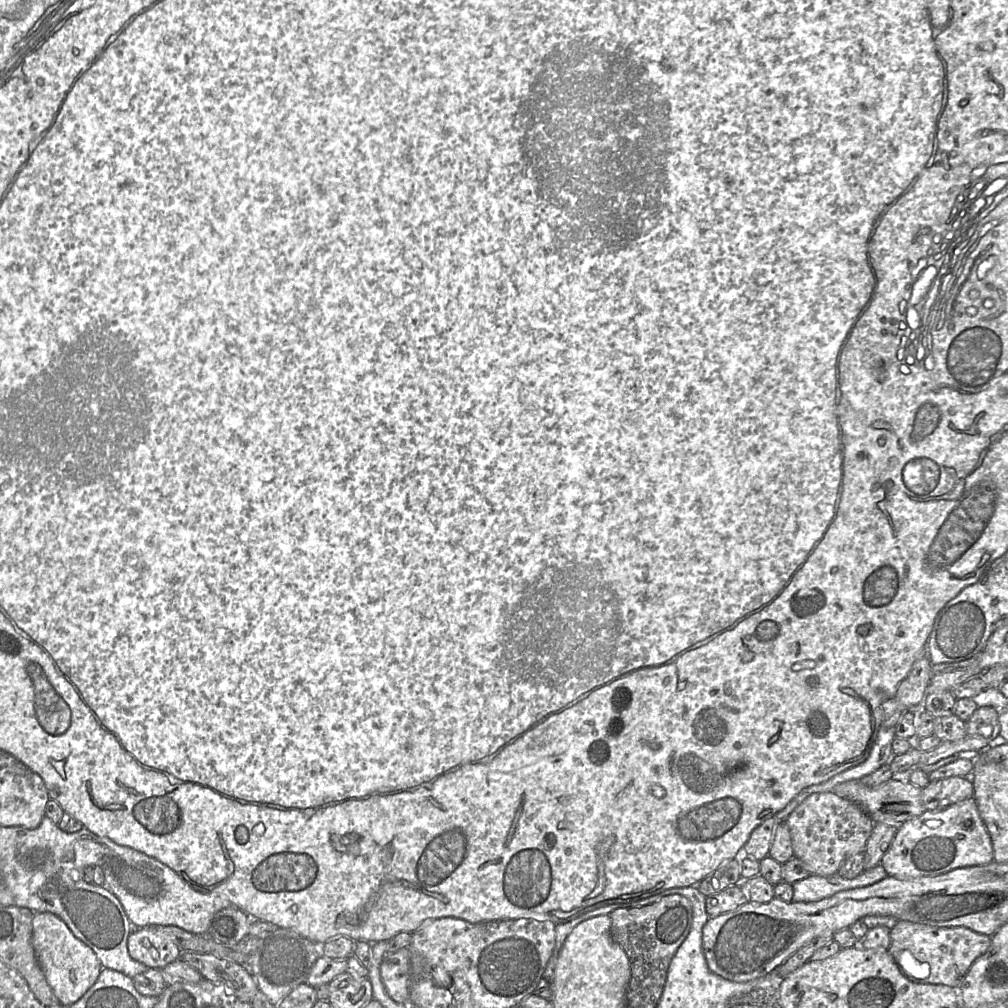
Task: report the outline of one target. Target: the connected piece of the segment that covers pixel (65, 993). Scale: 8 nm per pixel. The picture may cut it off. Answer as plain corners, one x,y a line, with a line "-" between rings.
37,912
32,920
32,945
38,963
59,1003
69,1007
95,984
102,965
94,951
77,939
58,916

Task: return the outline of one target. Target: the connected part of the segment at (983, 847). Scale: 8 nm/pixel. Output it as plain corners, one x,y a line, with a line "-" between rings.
973,797
941,811
926,810
902,823
883,855
880,865
887,876
899,879
936,876
950,870
986,865
993,861
991,837

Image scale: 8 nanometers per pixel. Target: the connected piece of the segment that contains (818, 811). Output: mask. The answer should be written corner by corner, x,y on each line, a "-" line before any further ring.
832,791
809,795
784,822
790,831
794,857
804,864
810,874
824,877
837,873
846,857
865,852
874,826
862,807

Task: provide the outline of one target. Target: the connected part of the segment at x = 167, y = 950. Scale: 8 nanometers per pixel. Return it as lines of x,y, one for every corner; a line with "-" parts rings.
154,926
135,929
128,938
130,957
148,968
162,969
180,959
180,946

